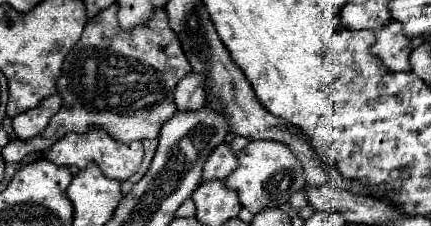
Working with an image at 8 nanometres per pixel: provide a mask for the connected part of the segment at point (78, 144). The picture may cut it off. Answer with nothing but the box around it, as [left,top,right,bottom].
[47,127,143,181]

